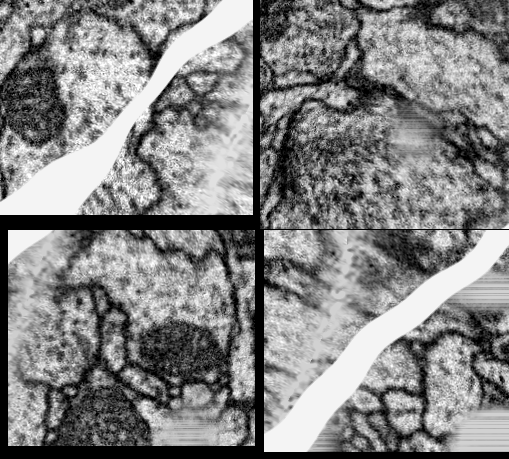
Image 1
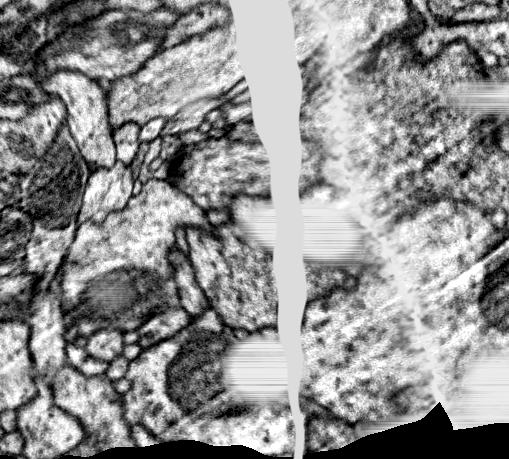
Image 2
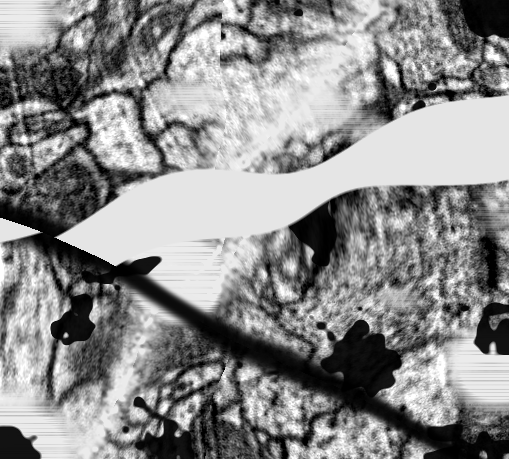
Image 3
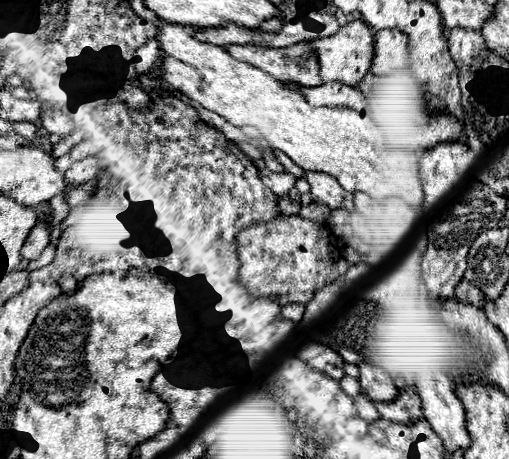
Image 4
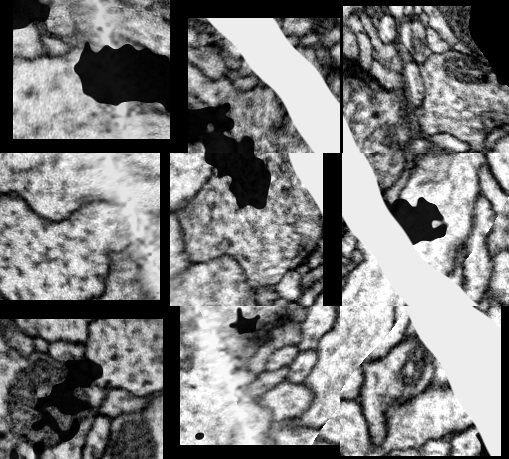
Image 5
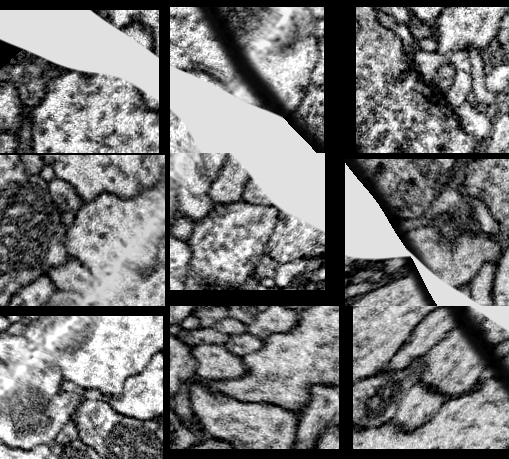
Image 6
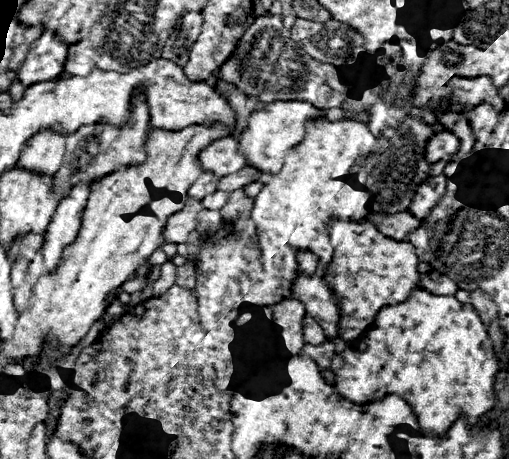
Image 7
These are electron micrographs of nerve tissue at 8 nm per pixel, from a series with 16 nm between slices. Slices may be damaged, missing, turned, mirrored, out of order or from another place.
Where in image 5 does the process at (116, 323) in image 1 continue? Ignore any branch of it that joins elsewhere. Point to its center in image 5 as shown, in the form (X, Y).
(120, 401)

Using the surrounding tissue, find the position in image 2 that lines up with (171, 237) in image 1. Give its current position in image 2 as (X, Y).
(114, 201)

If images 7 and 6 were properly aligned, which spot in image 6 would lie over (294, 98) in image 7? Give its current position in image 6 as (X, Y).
(125, 417)

